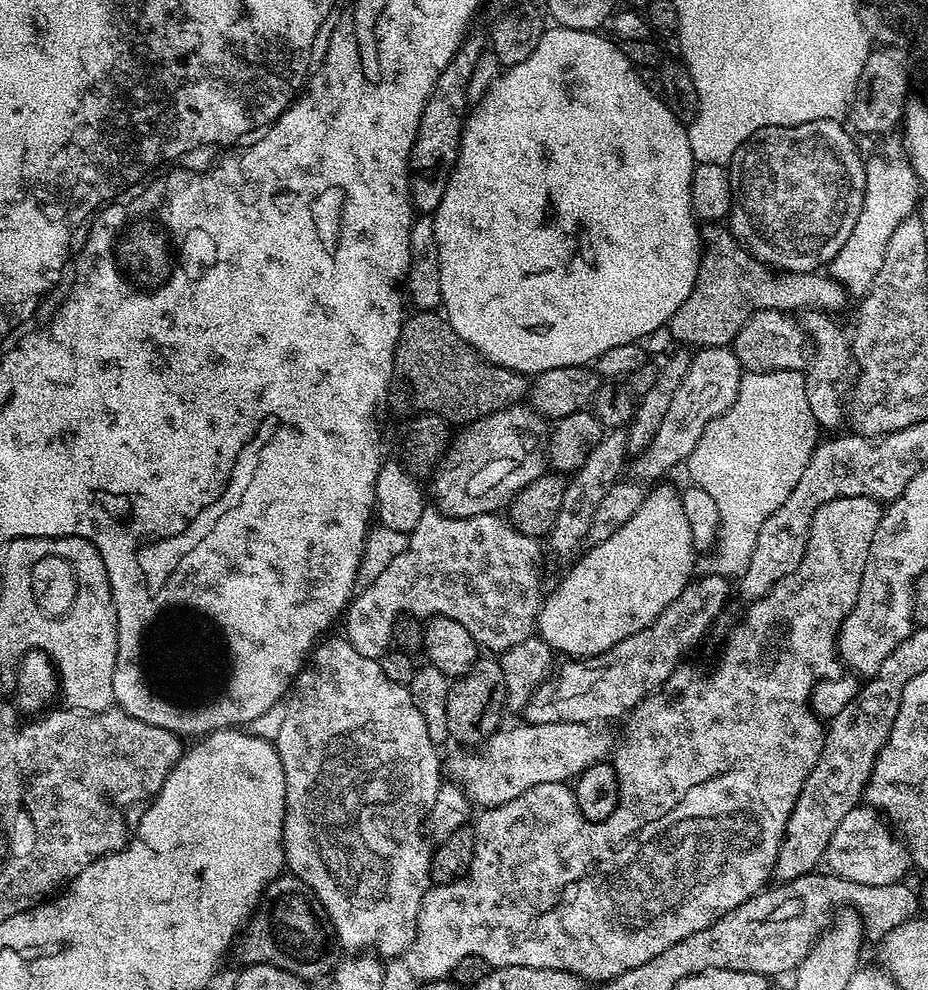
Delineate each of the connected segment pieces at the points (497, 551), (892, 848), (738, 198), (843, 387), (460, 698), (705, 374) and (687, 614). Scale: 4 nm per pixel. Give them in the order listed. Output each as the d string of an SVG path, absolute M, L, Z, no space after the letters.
M425 507L422 518L418 518L418 526L408 537L405 552L398 554L384 572L385 577L396 576L396 588L385 582L369 583L365 592L361 591L346 609L343 624L348 631L345 632L346 638L354 650L358 650L358 654L366 654L366 658L379 660L393 647L392 631L397 615L417 618L445 616L454 622L462 622L477 645L481 649L489 648L492 654L518 646L518 642L533 635L542 603L540 572L536 569L540 564L541 541L535 536L522 534L512 525L511 519L504 517L503 520L502 517L491 512L481 516L447 516L435 507Z
M858 806L838 822L838 830L834 830L828 843L827 864L831 875L841 876L844 880L866 886L890 886L905 879L904 875L910 869L910 857L908 849L881 813L874 808Z
M819 120L818 122L806 123L802 126L787 128L786 126L770 126L758 130L749 140L735 152L730 158L730 175L734 199L732 201L730 219L730 229L732 235L747 252L758 259L761 263L767 265L773 270L785 272L815 272L823 269L833 258L836 252L846 246L846 238L854 231L854 222L858 221L858 214L862 210L864 191L866 190L866 174L864 166L865 157L860 157L860 152L856 149L856 144L852 141L853 133L845 125L837 120Z
M809 310L802 316L802 327L808 333L814 351L804 372L806 402L810 402L810 414L821 429L836 428L846 420L846 405L858 375L856 360L852 357L849 337L832 321L825 311Z
M477 659L466 675L451 681L446 698L448 735L460 746L480 746L501 727L500 719L506 716L506 682L499 659Z
M701 347L691 357L686 378L682 378L682 386L674 394L674 402L670 402L670 410L666 410L666 418L662 418L662 426L658 426L658 434L646 446L646 450L631 461L630 472L640 482L660 482L671 468L676 468L685 463L688 455L698 446L698 440L702 438L702 430L714 422L738 398L738 386L742 375L742 367L739 359L731 347L703 348Z
M704 574L704 577L693 579L678 594L646 630L638 630L638 634L630 634L630 638L622 638L610 650L606 650L597 656L585 656L580 658L568 658L564 665L557 667L549 675L547 680L534 690L530 702L524 707L522 716L527 723L580 723L595 725L596 720L616 720L619 716L627 717L633 708L637 708L649 694L661 688L674 674L674 670L679 668L684 656L708 631L712 628L712 623L724 612L724 607L728 604L728 584L727 576L713 576Z

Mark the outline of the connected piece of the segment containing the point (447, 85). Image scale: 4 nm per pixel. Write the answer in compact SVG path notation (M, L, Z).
M475 32L464 37L460 51L454 54L454 58L448 63L446 70L442 70L442 74L422 110L422 118L418 122L418 134L408 159L408 171L412 189L412 207L420 214L435 213L446 194L448 179L460 153L464 121L470 111L466 98L466 86L470 86L474 66L478 66L478 58L486 50L485 33L483 36L482 33Z

